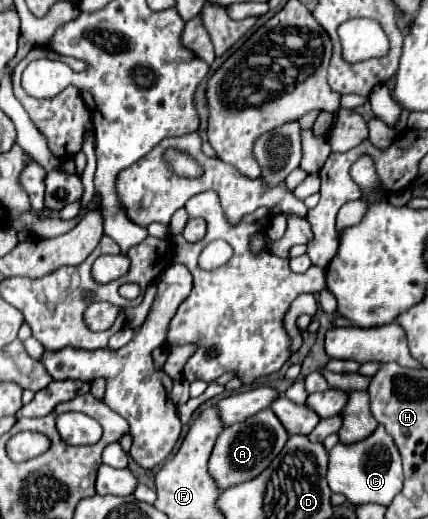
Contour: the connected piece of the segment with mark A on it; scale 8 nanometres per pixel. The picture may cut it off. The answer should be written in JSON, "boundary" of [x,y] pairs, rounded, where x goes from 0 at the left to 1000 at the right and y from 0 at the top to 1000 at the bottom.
{"boundary":[[[617,788],[617,796],[598,796],[598,803],[579,803],[579,811],[547,815],[514,834],[500,857],[486,904],[495,919],[505,919],[505,931],[514,934],[514,942],[523,946],[542,934],[584,927],[598,915],[607,915],[645,881],[645,873],[654,873],[668,850],[673,850],[673,830],[654,815],[654,807],[640,800],[636,788]]]}

